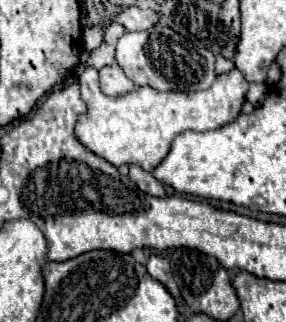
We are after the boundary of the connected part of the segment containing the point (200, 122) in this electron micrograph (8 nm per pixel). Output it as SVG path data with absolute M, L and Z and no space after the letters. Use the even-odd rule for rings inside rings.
M95 68L81 74L81 98L87 102L87 114L77 122L77 138L97 156L113 166L137 164L145 170L155 170L169 154L177 134L187 130L215 130L231 124L241 114L249 82L241 70L219 74L211 88L199 92L159 92L151 86L135 88L123 96L111 98L99 90Z

